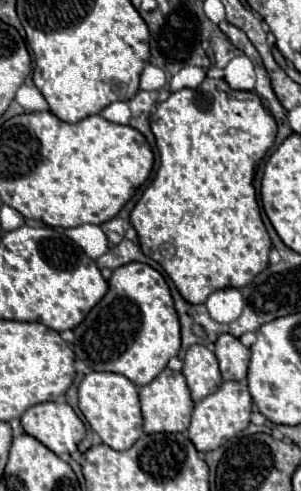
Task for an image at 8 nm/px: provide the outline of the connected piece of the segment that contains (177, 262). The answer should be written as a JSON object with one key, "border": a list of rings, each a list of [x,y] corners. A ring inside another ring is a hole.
{"border":[[[206,77],[198,89],[182,89],[182,91],[176,91],[176,93],[170,93],[170,97],[162,103],[158,103],[156,107],[156,113],[150,117],[150,127],[152,127],[152,133],[156,137],[156,147],[160,151],[160,167],[152,179],[152,183],[144,189],[140,201],[136,203],[134,211],[130,213],[130,225],[136,229],[138,233],[138,241],[140,241],[140,247],[142,251],[152,257],[154,261],[158,261],[162,265],[162,269],[168,273],[168,277],[174,281],[176,289],[180,291],[180,295],[184,297],[184,301],[192,303],[192,305],[198,305],[198,303],[204,303],[208,299],[210,293],[218,291],[218,289],[224,289],[224,287],[246,287],[248,283],[254,281],[254,277],[258,273],[262,273],[268,265],[268,253],[270,253],[270,237],[268,237],[268,231],[262,223],[262,217],[260,217],[260,205],[256,196],[256,189],[252,185],[252,179],[254,179],[254,171],[256,169],[256,163],[264,159],[264,155],[268,153],[268,149],[272,147],[274,143],[274,137],[276,137],[276,121],[272,119],[272,115],[262,107],[260,103],[260,97],[252,91],[234,91],[230,89],[230,95],[224,91],[224,89],[230,89],[228,83],[224,79],[210,79]],[[164,243],[170,243],[174,247],[174,255],[172,259],[164,259],[162,257],[162,245]]]}

